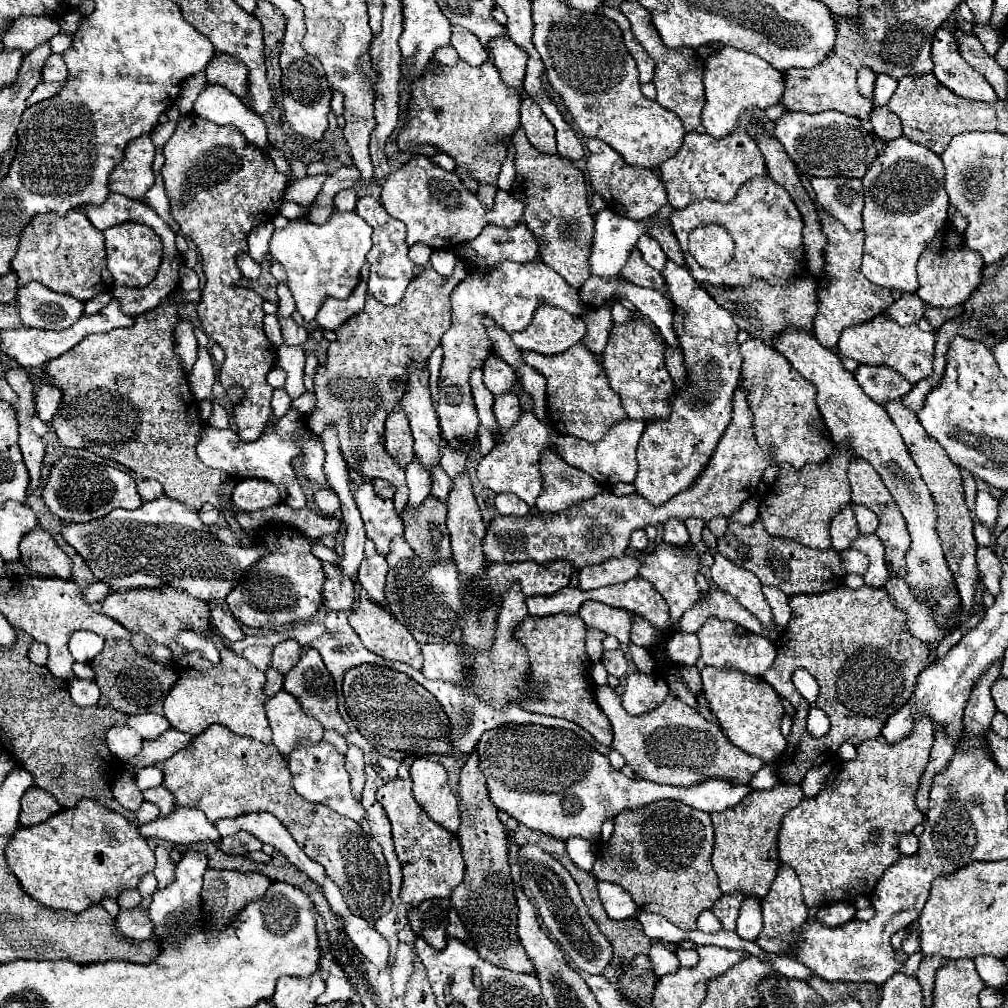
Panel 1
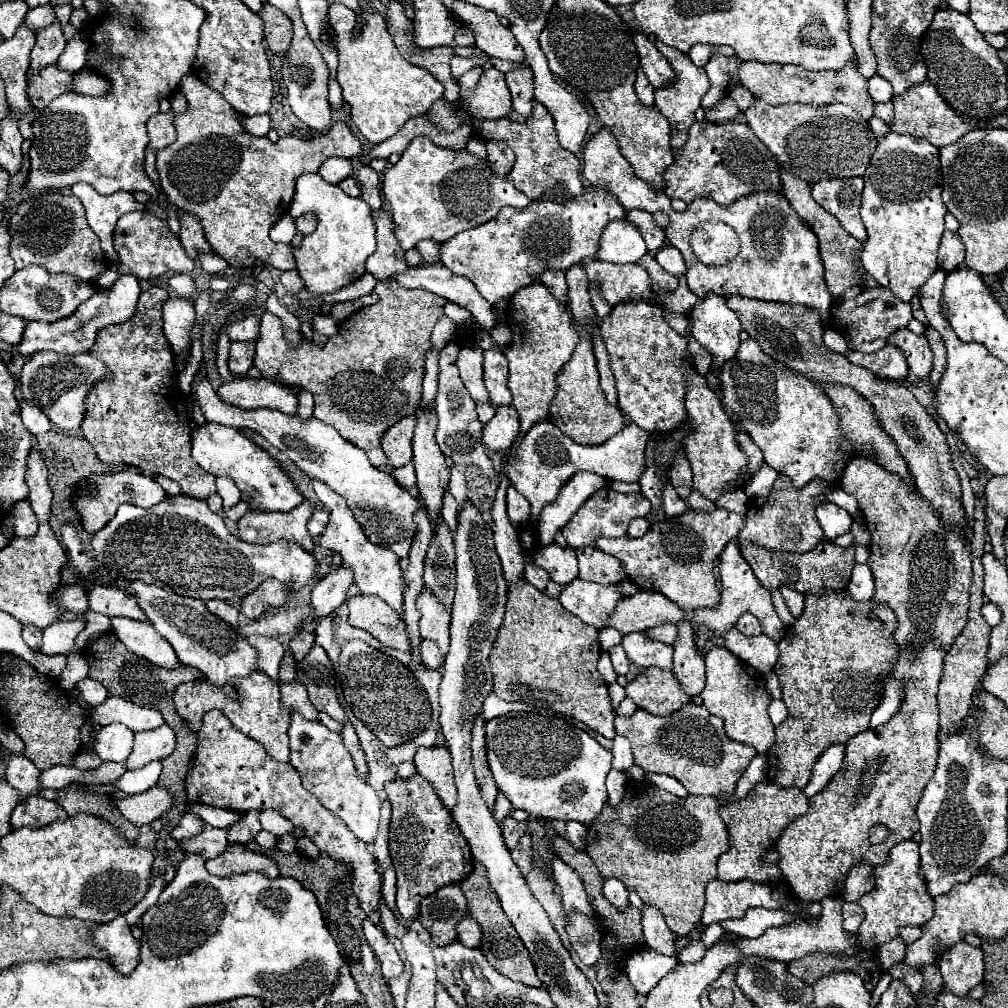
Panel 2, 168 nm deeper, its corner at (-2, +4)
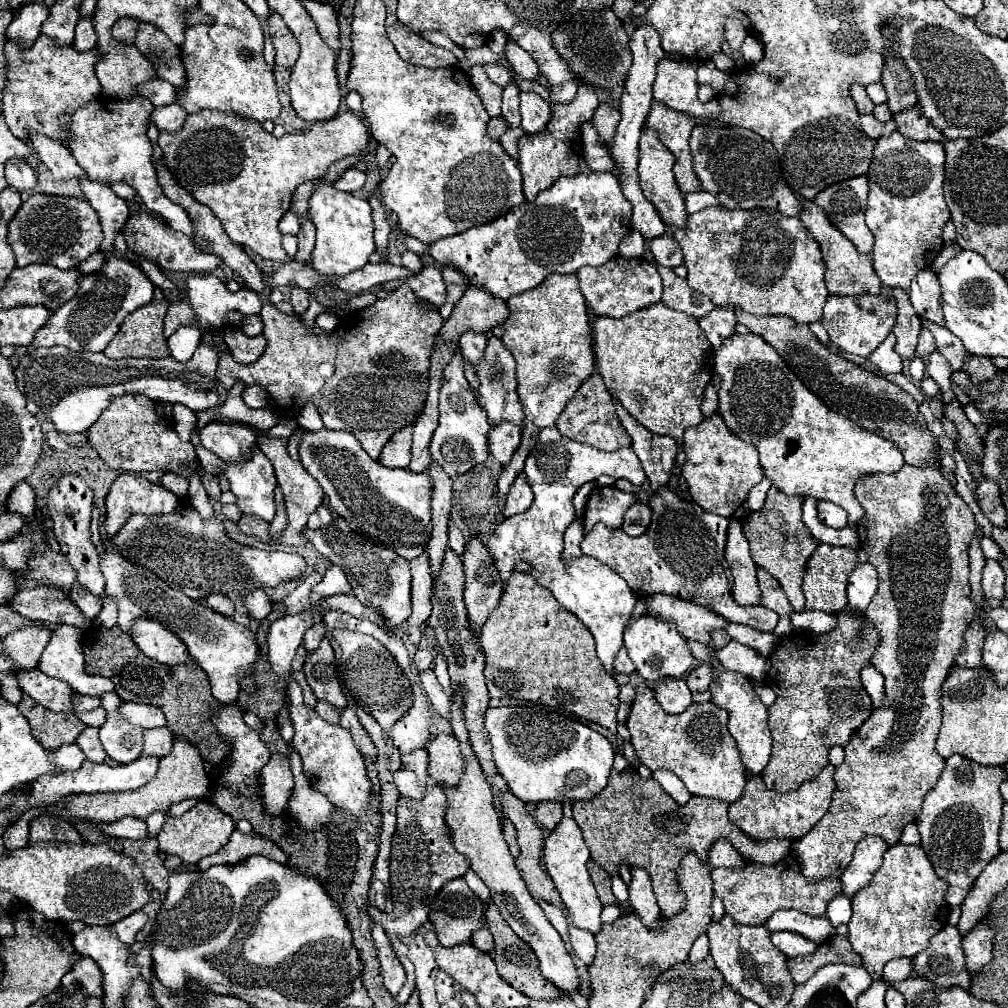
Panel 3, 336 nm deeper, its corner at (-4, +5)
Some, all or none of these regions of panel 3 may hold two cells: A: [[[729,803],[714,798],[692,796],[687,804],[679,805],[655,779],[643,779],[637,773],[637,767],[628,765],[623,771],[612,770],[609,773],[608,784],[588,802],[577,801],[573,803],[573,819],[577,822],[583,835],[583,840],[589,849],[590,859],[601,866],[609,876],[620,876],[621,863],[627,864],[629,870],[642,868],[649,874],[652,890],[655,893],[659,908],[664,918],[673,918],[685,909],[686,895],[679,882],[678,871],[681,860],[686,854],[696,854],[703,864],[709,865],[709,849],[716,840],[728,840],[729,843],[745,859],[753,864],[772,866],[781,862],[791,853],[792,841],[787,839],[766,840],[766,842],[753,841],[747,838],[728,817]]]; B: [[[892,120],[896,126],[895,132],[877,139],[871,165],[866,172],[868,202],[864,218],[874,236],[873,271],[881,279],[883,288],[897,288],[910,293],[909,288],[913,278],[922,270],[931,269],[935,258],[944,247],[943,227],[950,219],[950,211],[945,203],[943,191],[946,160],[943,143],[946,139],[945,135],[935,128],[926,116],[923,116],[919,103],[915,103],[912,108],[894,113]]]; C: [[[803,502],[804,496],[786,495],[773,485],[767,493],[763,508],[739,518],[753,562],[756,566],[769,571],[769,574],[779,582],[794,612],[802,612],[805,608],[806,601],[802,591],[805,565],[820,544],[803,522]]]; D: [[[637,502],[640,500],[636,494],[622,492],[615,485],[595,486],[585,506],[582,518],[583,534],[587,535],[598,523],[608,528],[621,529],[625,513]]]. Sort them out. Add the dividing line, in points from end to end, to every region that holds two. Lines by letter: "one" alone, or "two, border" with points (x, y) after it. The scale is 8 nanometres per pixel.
A: one
B: two, border (896, 128), (903, 136), (911, 139), (933, 140), (942, 143)
C: one
D: one

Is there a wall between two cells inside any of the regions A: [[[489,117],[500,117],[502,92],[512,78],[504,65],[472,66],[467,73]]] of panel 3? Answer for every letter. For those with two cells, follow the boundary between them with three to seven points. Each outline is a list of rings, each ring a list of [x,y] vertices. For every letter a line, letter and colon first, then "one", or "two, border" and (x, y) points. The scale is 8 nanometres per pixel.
A: two, border (486, 67), (486, 75), (504, 88)

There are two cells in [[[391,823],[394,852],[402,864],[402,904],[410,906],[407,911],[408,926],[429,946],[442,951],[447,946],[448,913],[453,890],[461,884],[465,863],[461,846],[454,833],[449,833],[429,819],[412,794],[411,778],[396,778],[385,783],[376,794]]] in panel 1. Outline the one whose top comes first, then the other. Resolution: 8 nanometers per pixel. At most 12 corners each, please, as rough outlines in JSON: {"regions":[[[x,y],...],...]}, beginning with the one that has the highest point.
{"regions":[[[411,778],[376,799],[402,864],[402,904],[450,899],[465,873],[456,834],[429,819]],[[450,899],[407,911],[408,926],[429,946],[447,946]]]}

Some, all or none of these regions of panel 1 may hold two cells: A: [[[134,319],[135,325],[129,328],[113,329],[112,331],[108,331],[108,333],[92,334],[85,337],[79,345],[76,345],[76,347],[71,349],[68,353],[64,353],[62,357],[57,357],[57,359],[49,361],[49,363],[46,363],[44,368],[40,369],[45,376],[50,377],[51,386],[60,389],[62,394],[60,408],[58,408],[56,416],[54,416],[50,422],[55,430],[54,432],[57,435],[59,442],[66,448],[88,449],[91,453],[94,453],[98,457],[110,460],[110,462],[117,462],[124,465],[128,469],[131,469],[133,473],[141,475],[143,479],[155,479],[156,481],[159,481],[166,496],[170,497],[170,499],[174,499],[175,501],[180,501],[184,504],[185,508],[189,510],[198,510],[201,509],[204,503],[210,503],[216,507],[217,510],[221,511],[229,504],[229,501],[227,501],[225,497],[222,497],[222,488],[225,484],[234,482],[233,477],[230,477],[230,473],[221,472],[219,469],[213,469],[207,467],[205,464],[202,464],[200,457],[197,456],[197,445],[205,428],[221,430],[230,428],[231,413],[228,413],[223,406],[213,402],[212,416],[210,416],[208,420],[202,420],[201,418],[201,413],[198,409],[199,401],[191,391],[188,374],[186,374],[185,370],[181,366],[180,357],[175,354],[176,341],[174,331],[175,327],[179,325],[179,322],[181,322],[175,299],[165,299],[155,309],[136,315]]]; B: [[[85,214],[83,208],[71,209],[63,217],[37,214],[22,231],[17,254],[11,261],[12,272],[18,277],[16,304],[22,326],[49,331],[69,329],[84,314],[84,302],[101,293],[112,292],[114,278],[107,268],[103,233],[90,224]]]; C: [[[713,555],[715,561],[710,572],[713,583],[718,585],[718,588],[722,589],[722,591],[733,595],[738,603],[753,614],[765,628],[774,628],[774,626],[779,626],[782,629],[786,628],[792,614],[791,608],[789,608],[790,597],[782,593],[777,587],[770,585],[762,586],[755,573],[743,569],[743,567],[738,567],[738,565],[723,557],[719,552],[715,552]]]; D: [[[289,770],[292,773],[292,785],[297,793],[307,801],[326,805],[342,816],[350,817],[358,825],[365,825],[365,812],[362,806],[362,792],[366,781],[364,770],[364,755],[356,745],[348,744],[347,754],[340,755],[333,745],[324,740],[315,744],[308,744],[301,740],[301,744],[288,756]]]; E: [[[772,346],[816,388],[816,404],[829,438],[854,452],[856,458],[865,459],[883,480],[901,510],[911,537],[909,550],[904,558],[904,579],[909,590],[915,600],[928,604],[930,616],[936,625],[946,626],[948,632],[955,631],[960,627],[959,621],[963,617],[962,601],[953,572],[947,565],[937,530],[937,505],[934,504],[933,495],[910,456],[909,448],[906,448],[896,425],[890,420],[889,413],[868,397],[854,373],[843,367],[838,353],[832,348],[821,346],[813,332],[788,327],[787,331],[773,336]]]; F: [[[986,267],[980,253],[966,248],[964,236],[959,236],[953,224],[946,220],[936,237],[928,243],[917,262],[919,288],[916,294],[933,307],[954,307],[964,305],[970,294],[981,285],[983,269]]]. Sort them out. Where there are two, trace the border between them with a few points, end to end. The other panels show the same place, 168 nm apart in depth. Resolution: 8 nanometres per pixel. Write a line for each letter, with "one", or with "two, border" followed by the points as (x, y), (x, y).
A: one
B: two, border (18, 286), (24, 285), (29, 281), (36, 281), (56, 292), (75, 296), (83, 302)
C: two, border (762, 586), (761, 590), (769, 605), (774, 625)
D: two, border (344, 756), (344, 768), (349, 775), (352, 795), (360, 801)
E: one
F: one

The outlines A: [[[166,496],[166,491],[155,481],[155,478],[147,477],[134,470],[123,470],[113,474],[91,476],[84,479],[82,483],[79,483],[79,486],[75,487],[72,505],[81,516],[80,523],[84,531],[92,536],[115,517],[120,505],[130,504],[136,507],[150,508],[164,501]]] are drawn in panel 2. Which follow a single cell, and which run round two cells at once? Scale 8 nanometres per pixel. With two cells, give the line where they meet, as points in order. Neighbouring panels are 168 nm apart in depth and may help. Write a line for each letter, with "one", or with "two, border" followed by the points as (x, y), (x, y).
A: one

